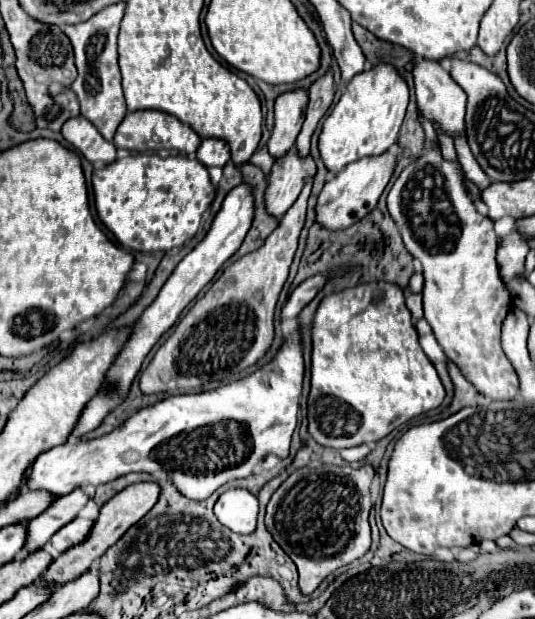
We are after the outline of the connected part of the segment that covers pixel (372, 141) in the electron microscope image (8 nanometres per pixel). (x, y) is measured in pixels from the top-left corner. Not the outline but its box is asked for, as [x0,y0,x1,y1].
[319,62,409,172]

